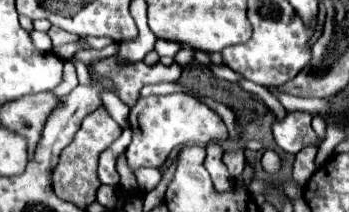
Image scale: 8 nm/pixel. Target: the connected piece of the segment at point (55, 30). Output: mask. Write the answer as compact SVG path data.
M54 25L49 29L48 35L51 38L53 47L60 47L79 39L79 36L68 33L67 31Z

